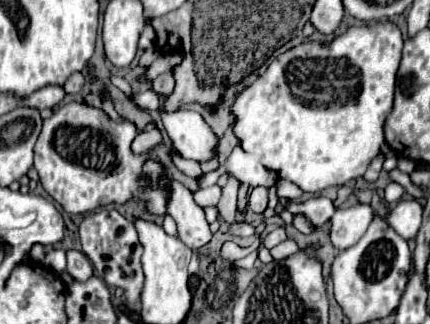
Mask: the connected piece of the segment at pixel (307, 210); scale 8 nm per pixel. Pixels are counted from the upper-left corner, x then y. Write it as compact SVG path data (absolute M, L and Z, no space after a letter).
M309 198L305 202L295 204L293 212L303 214L313 228L321 228L335 214L335 206L329 198Z

